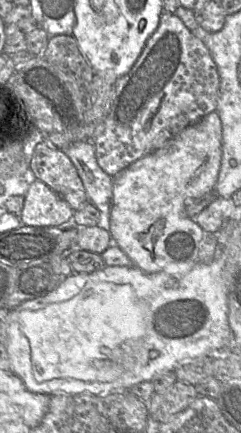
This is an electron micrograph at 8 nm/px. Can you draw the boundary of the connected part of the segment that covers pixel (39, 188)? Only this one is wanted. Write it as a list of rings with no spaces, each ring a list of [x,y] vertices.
[[[38,179],[31,181],[20,214],[23,225],[59,227],[73,216],[74,210],[59,194]]]

